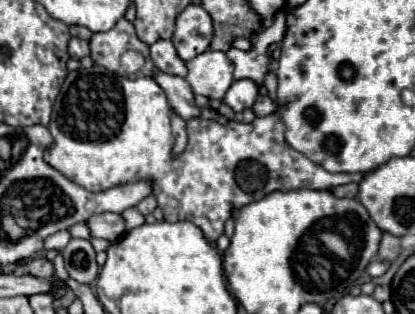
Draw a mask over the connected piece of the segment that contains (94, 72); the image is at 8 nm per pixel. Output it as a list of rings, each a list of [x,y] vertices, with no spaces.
[[[93,66],[89,70],[69,72],[59,96],[53,104],[53,114],[49,122],[49,130],[53,134],[53,146],[45,152],[45,160],[65,174],[69,180],[77,182],[89,192],[107,190],[109,186],[117,186],[121,182],[135,182],[137,178],[153,178],[153,194],[159,202],[159,208],[165,212],[167,222],[189,220],[197,228],[201,228],[203,236],[213,244],[223,234],[223,224],[231,218],[235,208],[241,208],[249,202],[261,200],[267,194],[279,190],[325,190],[331,186],[361,182],[361,174],[331,174],[323,166],[311,162],[305,154],[293,150],[285,142],[285,124],[281,116],[269,114],[265,118],[255,118],[251,124],[229,122],[221,126],[213,120],[193,118],[189,120],[187,134],[189,142],[181,156],[171,156],[173,134],[171,134],[171,110],[165,98],[165,92],[153,78],[123,78],[107,72],[101,66]]]

